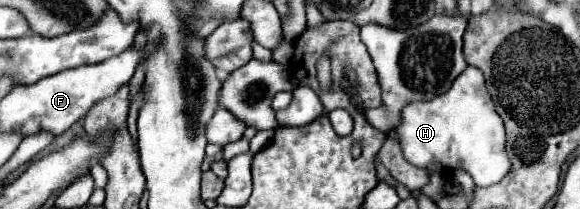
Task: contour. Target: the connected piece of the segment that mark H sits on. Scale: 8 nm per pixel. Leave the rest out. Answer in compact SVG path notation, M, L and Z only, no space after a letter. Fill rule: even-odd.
M467 67L447 93L425 103L417 101L407 105L397 133L401 137L403 155L409 163L417 167L441 163L447 169L465 169L477 187L495 185L511 169L505 151L505 127L489 97L483 73L477 67Z

